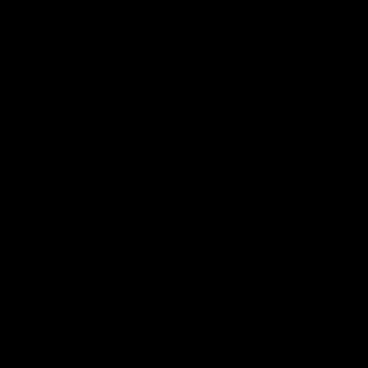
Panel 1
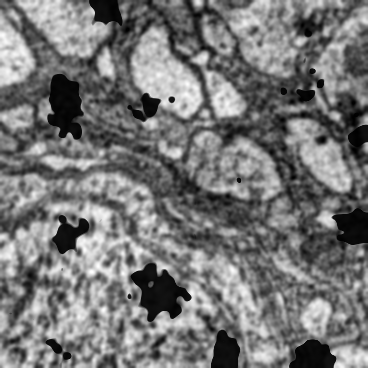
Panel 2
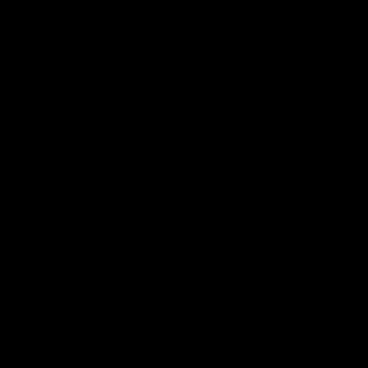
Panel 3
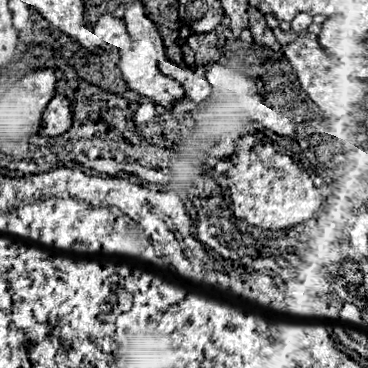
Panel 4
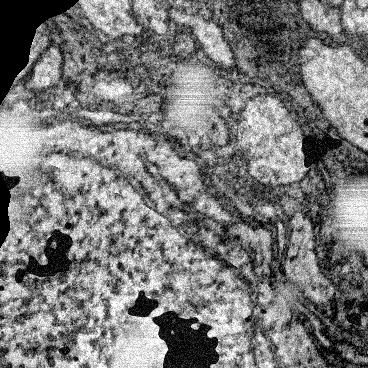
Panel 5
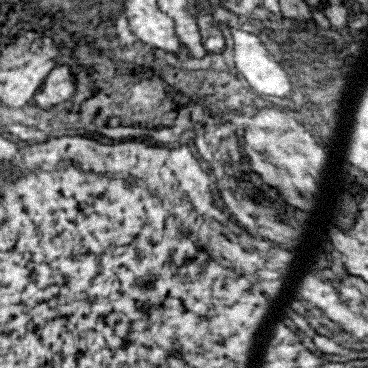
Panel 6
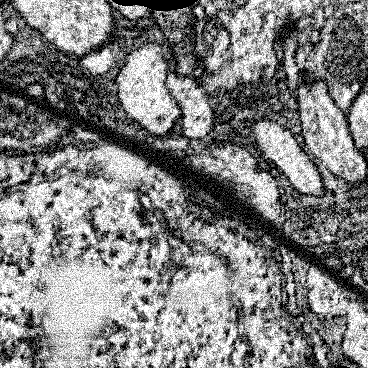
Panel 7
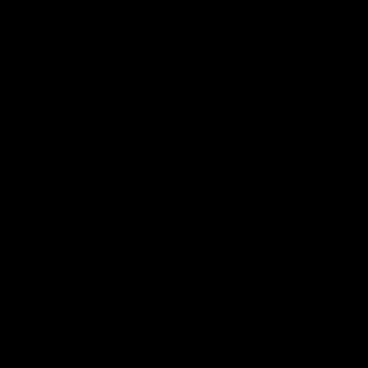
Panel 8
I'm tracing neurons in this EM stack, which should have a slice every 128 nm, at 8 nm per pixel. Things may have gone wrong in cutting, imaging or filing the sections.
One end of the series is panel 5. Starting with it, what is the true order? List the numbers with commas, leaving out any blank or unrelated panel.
5, 6, 4, 7, 2

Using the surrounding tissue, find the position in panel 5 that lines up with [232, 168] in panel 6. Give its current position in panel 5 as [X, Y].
[217, 168]

